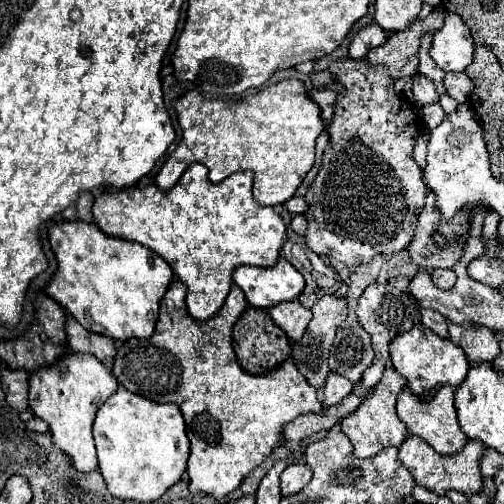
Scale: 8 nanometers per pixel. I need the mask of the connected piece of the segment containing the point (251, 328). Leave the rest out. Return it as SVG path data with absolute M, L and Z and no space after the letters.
M247 307L233 327L233 349L237 353L239 365L245 371L249 371L253 375L263 375L263 373L275 369L277 365L281 365L281 361L289 359L291 341L285 335L285 331L273 323L273 319L269 317L269 313L265 309Z

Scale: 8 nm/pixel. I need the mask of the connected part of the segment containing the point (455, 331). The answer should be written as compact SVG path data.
M449 321L449 339L467 353L467 359L471 365L481 361L493 361L495 355L499 355L497 337L491 333L493 331L483 325L463 327Z

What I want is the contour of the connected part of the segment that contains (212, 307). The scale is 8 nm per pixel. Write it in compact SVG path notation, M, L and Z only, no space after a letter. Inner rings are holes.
M191 163L189 169L179 177L179 181L177 181L171 189L167 189L167 191L159 189L157 185L147 185L147 187L135 187L135 185L133 185L133 187L125 187L125 189L113 189L113 187L107 187L101 195L95 197L95 203L93 203L93 209L91 209L91 211L93 211L93 217L95 217L95 221L97 221L97 225L101 227L103 233L107 233L107 235L111 235L111 237L121 237L121 239L137 241L137 243L145 245L147 249L159 253L159 255L169 263L169 267L173 269L173 275L175 275L179 281L183 281L183 283L187 285L187 311L191 313L191 317L197 319L197 321L205 321L205 319L213 317L213 315L221 309L221 305L225 303L225 297L229 295L229 289L231 289L231 283L233 283L231 273L233 273L235 267L239 267L239 265L273 267L275 259L281 255L283 239L285 239L285 235L287 235L287 233L285 233L285 231L287 231L285 221L281 219L281 215L275 213L273 207L263 207L263 205L259 205L259 203L253 199L253 191L251 191L251 187L253 187L253 171L249 171L249 169L247 169L247 171L233 173L233 175L229 175L227 179L223 179L221 183L211 183L209 177L207 177L207 169L205 169L201 163Z

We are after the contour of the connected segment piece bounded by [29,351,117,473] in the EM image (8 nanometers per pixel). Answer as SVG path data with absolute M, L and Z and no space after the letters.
M69 351L61 355L57 363L33 371L29 377L29 407L37 417L49 423L55 445L71 457L77 471L89 473L97 469L97 455L91 427L95 411L115 391L117 391L117 379L113 377L113 373L89 353L81 355Z

